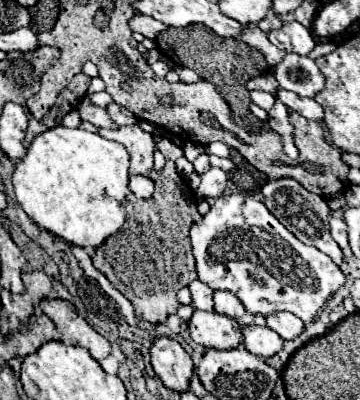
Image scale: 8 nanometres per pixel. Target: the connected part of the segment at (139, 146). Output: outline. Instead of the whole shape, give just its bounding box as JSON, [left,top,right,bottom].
[98,125,156,175]

